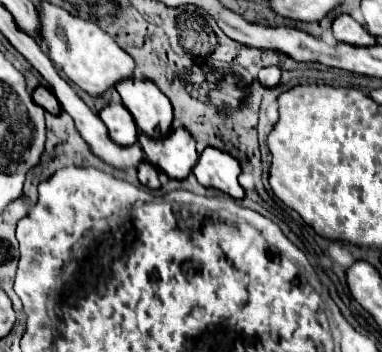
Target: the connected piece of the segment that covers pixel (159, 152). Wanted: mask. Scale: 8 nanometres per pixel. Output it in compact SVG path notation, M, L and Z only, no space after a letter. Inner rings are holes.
M173 128L173 132L165 136L165 140L149 140L149 136L141 134L139 142L145 158L169 178L187 178L199 158L193 136L189 136L189 132L185 132L183 128Z

